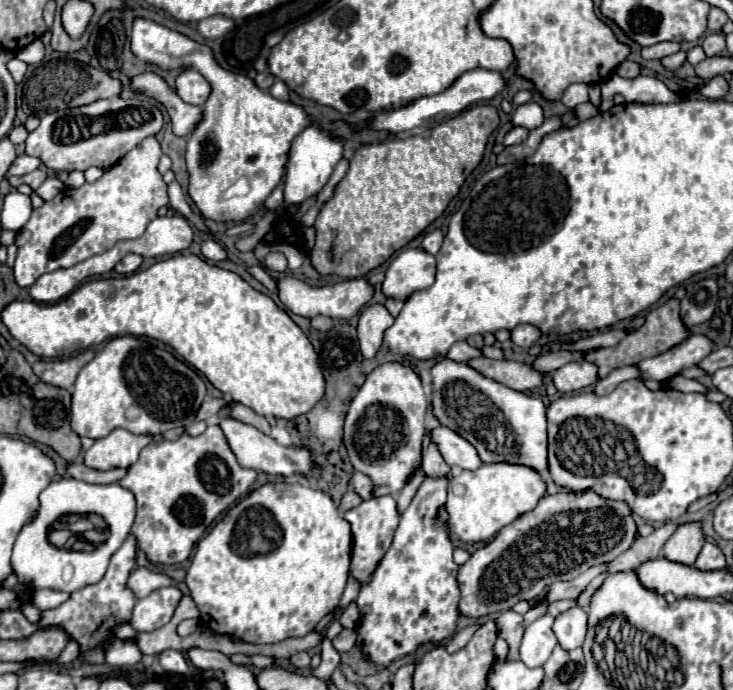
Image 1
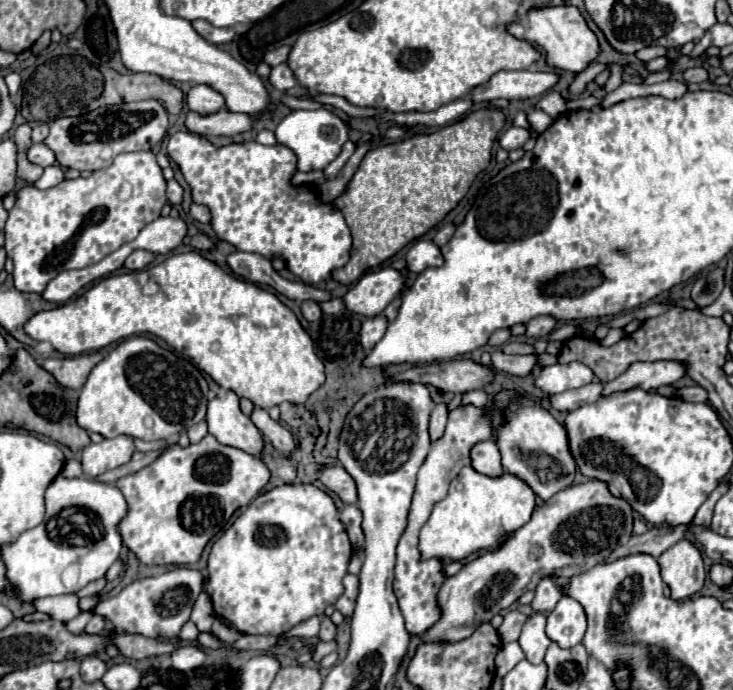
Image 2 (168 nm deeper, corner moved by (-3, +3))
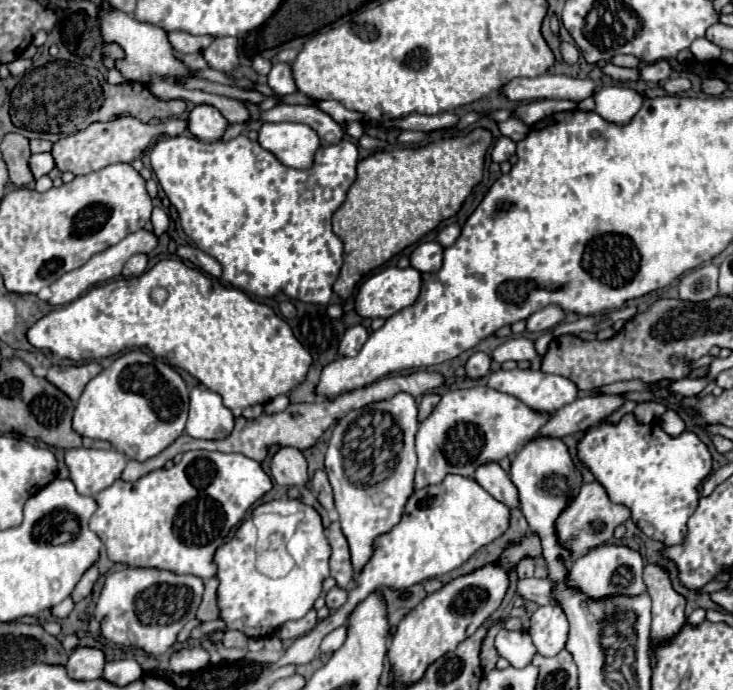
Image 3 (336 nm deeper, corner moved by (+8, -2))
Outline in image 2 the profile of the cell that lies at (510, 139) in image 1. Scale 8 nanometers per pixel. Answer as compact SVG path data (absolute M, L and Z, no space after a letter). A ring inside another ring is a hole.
M512 126L512 128L508 128L508 130L502 134L500 146L502 146L504 150L516 150L516 148L522 148L528 138L530 138L530 132L528 132L526 128L516 128L516 126Z

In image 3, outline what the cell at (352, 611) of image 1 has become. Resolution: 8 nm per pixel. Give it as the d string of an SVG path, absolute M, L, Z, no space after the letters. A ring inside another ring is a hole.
M333 587L327 595L325 595L325 601L327 601L327 607L331 611L339 609L345 601L347 601L347 591L345 589L339 589L339 587Z

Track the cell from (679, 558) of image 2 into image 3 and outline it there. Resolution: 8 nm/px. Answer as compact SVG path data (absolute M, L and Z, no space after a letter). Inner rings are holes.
M647 565L643 573L647 593L653 599L651 641L667 643L685 625L685 599L671 587L669 575L657 565Z

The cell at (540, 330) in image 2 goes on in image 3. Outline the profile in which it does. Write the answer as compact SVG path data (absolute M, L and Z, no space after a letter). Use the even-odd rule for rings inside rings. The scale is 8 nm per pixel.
M549 305L549 307L543 307L541 311L533 313L527 319L527 329L529 331L547 331L547 329L559 325L563 319L565 319L565 311L561 311L561 307L557 307L557 305Z

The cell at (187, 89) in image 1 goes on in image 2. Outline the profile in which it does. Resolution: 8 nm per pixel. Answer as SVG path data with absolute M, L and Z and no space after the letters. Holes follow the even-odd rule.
M196 84L190 88L190 92L186 94L186 104L192 112L198 114L212 114L218 112L220 108L224 108L224 98L220 92L212 90L210 86L204 84Z

